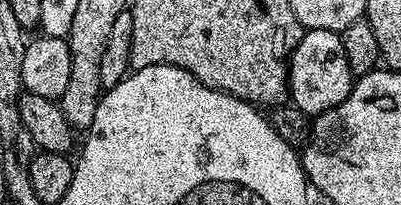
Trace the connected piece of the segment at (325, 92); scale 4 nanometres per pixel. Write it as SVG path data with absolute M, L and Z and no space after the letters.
M306 30L288 59L290 67L290 102L309 116L335 110L350 95L356 76L348 68L342 35L337 30Z

